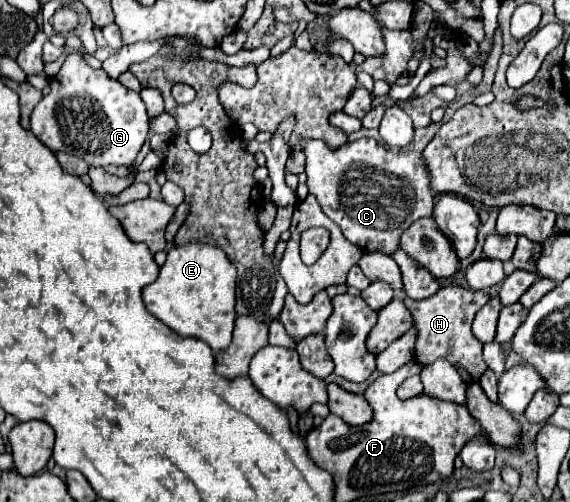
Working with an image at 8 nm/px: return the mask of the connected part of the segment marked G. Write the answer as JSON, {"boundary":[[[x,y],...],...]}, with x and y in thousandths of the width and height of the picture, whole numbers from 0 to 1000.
{"boundary":[[[139,108],[118,112],[86,171],[86,187],[54,227],[54,263],[79,291],[93,303],[142,311],[156,331],[226,331],[237,323],[261,263],[258,215],[240,183],[191,155],[181,139],[163,139]]]}

